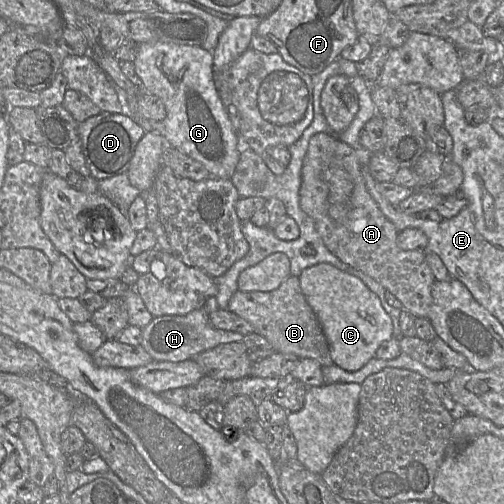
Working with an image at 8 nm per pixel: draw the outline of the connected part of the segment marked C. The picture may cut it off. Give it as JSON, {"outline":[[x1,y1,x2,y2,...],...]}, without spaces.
{"outline":[[319,263,298,277,303,295,314,311,329,344,331,358,338,367,354,372,375,357,379,346,393,338,393,322,379,297,356,276,329,263]]}

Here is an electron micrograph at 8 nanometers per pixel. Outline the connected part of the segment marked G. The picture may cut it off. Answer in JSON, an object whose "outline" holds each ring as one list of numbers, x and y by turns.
{"outline":[[167,42,141,43,137,45,133,63,137,75,142,80,143,90,159,97,165,105,167,115,161,122,161,135,167,146,202,163,212,177,231,179,240,158,242,141,232,125,229,112,215,83,213,53,196,45]]}

